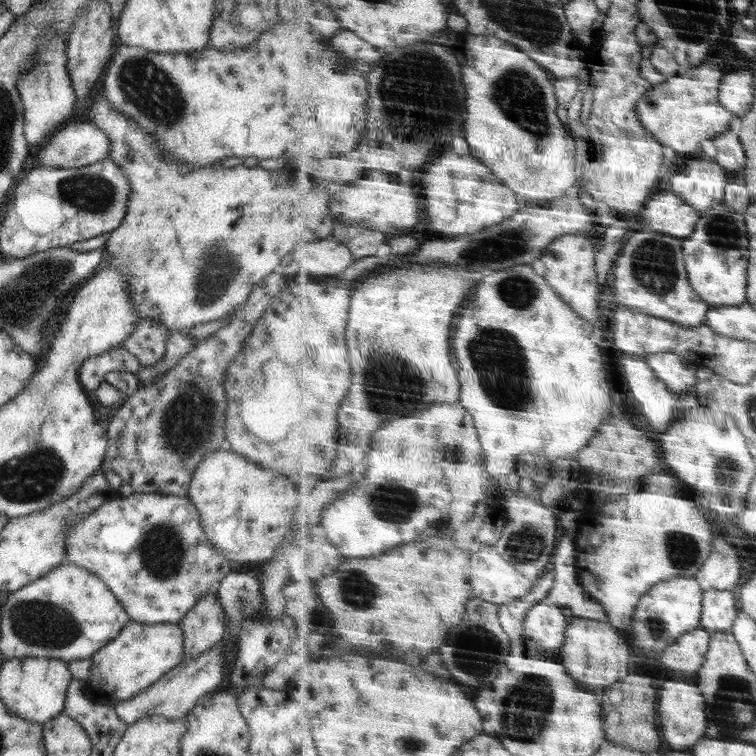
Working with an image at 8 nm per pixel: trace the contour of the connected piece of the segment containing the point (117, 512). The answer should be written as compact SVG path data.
M135 492L108 499L87 517L71 524L66 538L66 562L89 570L115 594L134 622L177 624L208 591L230 572L229 561L219 558L205 535L200 515L186 497Z

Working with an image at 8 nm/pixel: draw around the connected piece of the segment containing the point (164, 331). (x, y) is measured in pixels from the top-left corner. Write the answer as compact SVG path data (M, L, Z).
M151 318L140 319L121 346L131 351L142 367L148 368L163 360L170 332L165 324L154 322Z

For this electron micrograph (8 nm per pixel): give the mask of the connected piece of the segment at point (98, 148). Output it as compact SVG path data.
M90 122L65 123L42 145L36 158L42 167L86 166L108 157L109 138Z

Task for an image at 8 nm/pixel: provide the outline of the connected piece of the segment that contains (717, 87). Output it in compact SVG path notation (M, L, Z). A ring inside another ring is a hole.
M712 58L705 65L680 71L664 83L652 87L637 104L640 120L664 145L680 154L702 154L702 142L714 140L720 134L737 129L739 116L721 101L721 86L728 72L722 62Z

